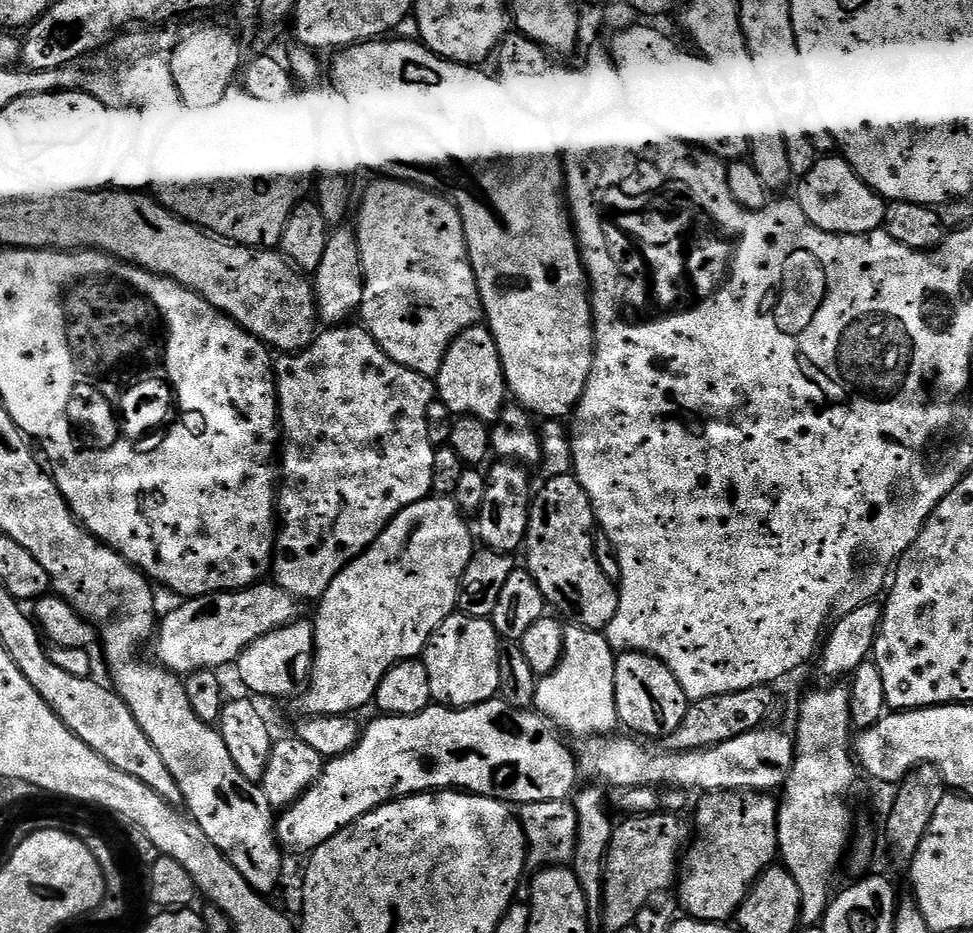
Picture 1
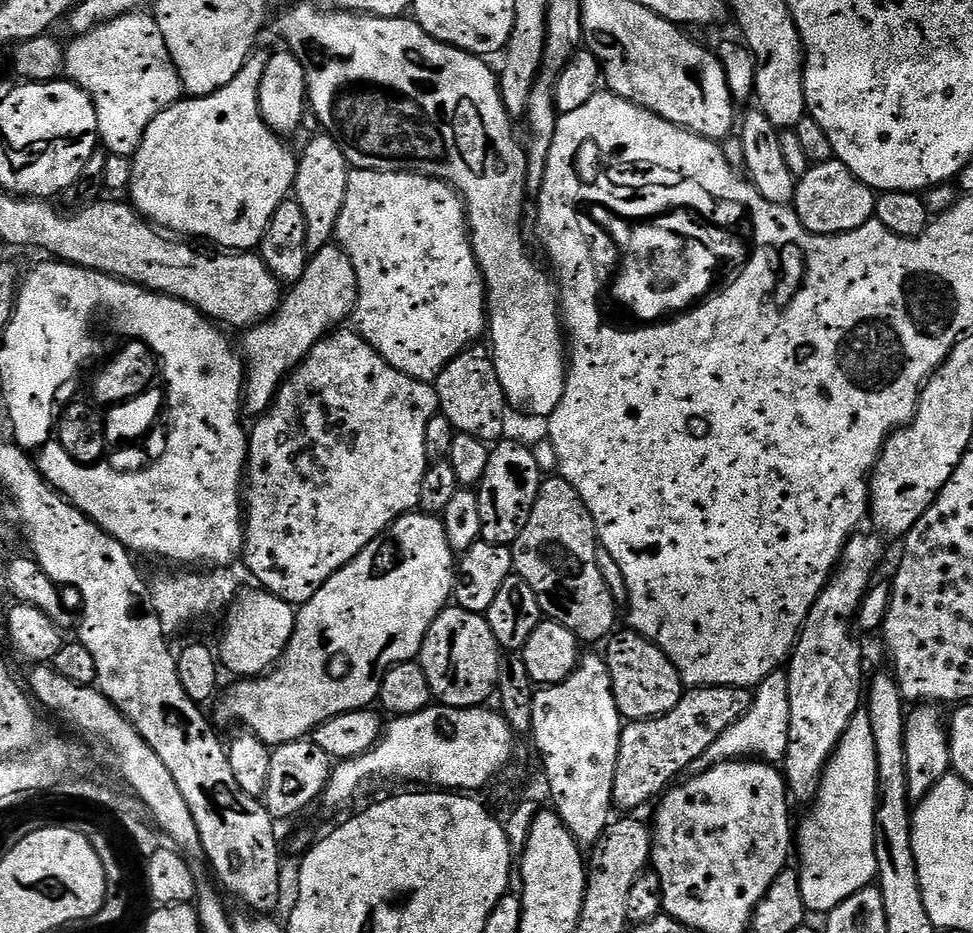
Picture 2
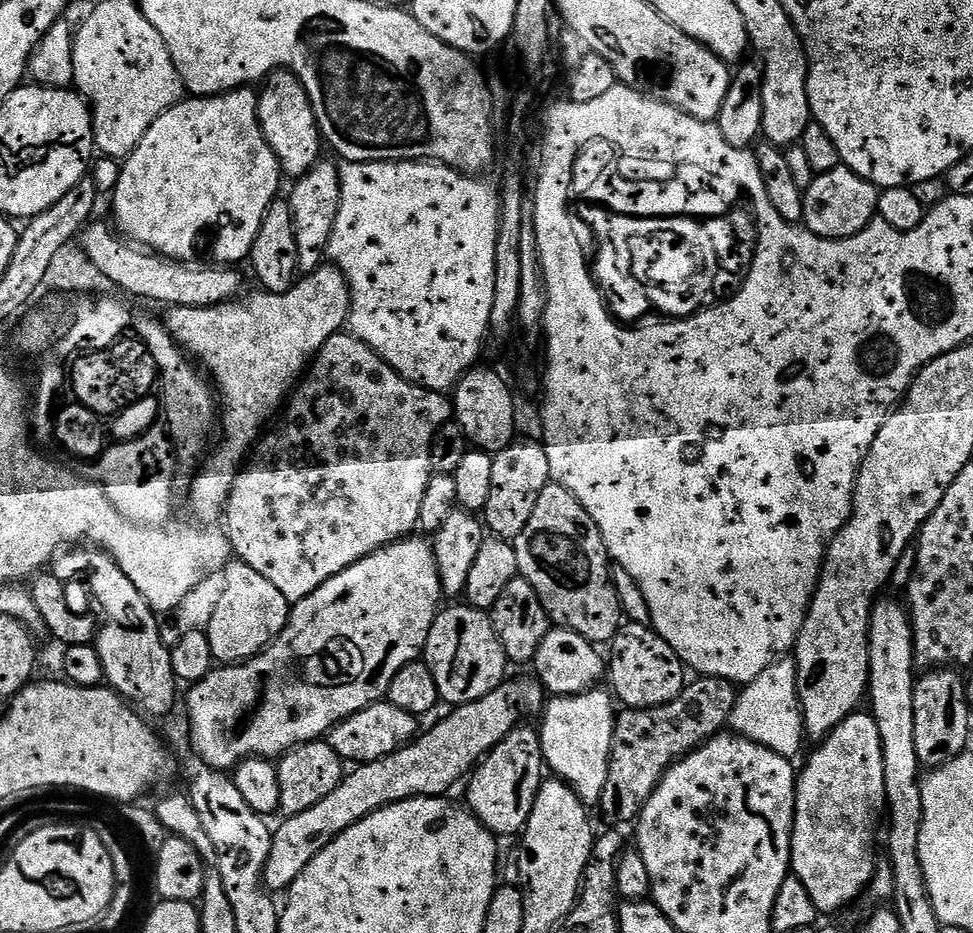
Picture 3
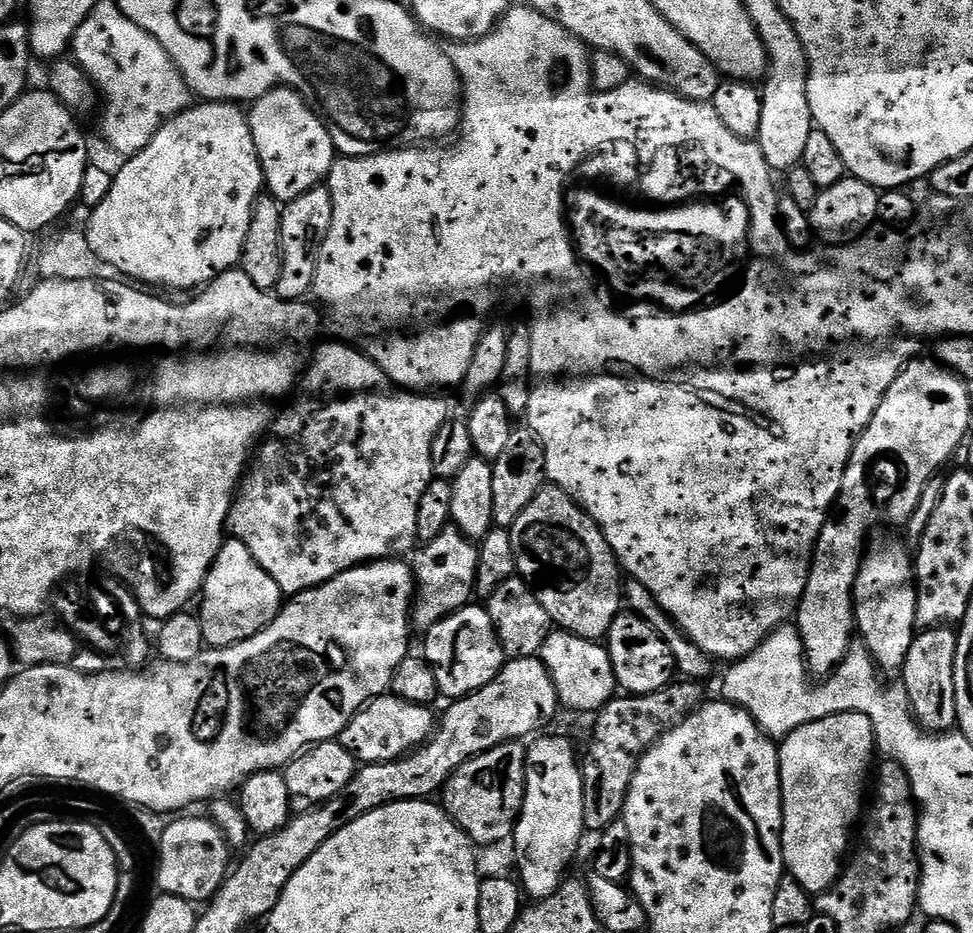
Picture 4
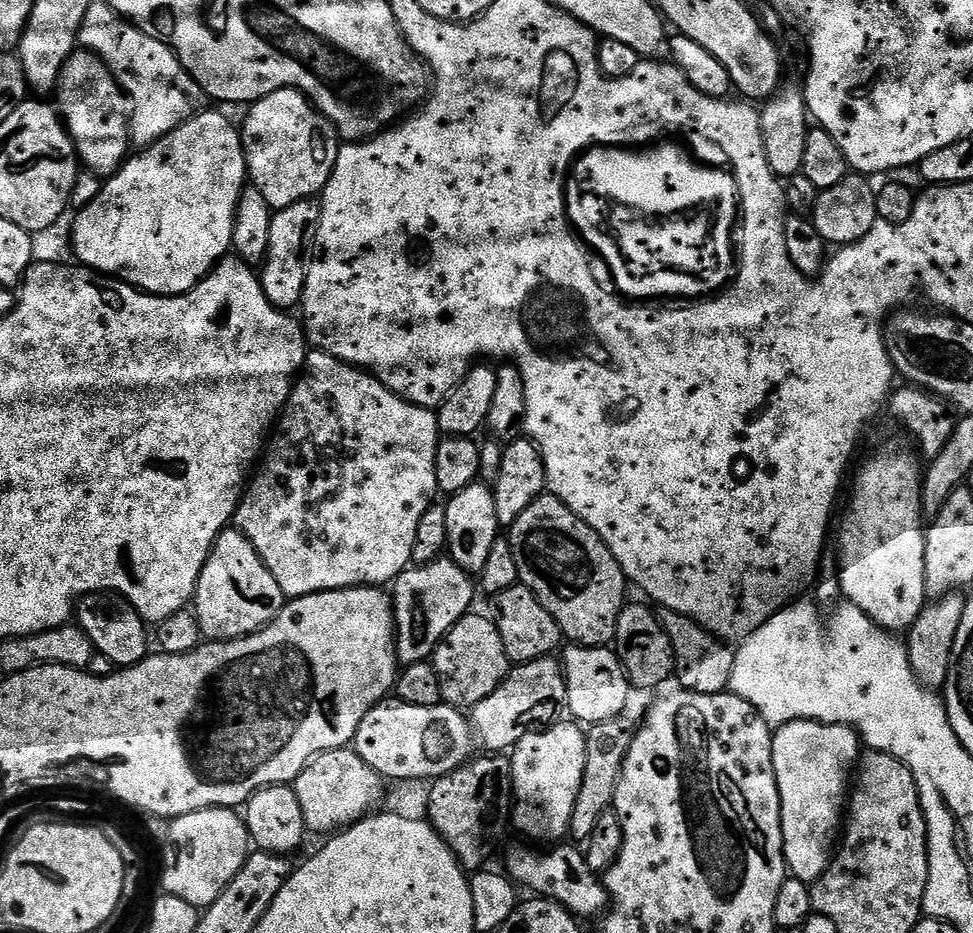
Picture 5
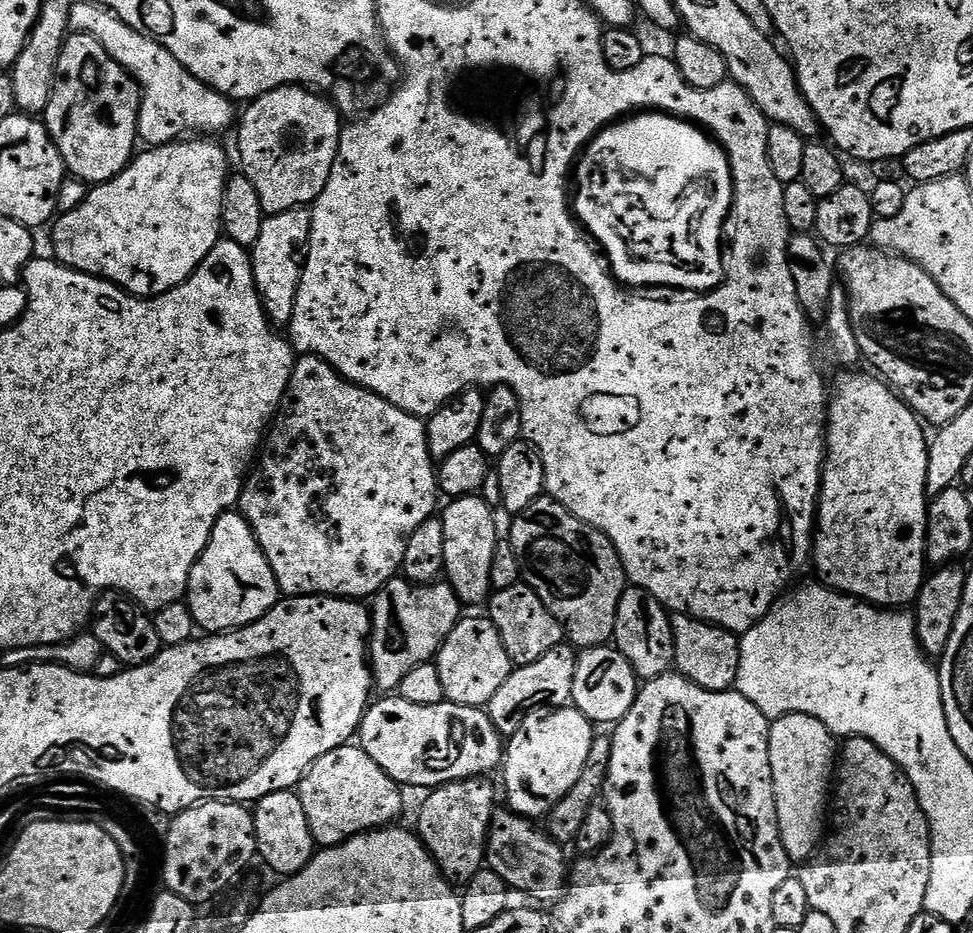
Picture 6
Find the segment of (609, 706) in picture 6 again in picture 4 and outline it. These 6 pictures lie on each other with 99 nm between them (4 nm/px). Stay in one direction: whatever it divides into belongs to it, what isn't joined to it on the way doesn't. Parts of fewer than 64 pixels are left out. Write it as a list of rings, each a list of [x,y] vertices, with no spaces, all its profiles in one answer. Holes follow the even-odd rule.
[[[553,630],[542,646],[539,659],[548,667],[561,705],[576,712],[595,714],[617,695],[618,685],[610,654],[603,643],[587,640],[572,632]]]

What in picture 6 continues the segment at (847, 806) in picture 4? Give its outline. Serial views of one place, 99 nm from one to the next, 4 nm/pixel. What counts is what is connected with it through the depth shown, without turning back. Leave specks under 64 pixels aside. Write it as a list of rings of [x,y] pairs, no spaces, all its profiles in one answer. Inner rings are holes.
[[[786,714],[771,721],[768,741],[782,846],[789,861],[807,862],[816,855],[826,836],[824,807],[830,804],[830,789],[838,763],[838,740],[818,718],[810,718],[810,714]]]

